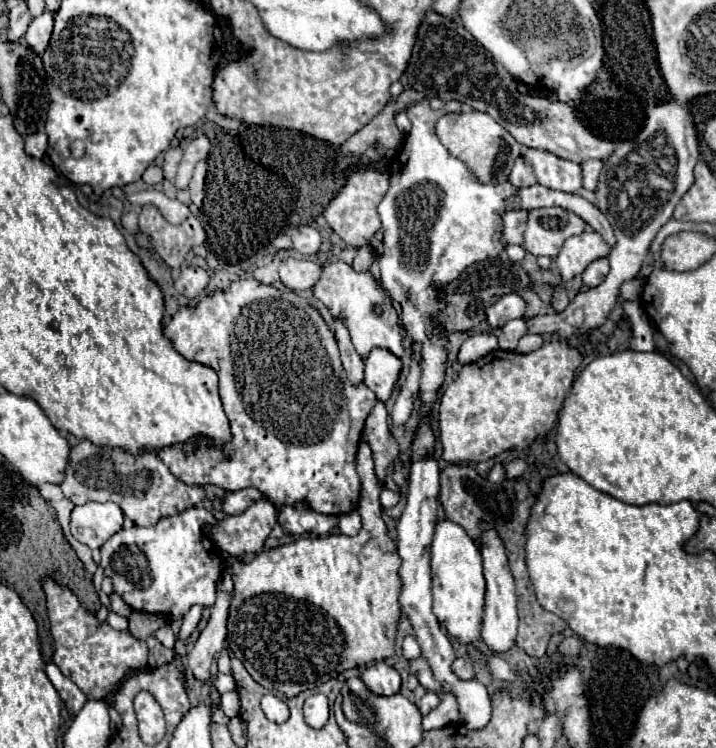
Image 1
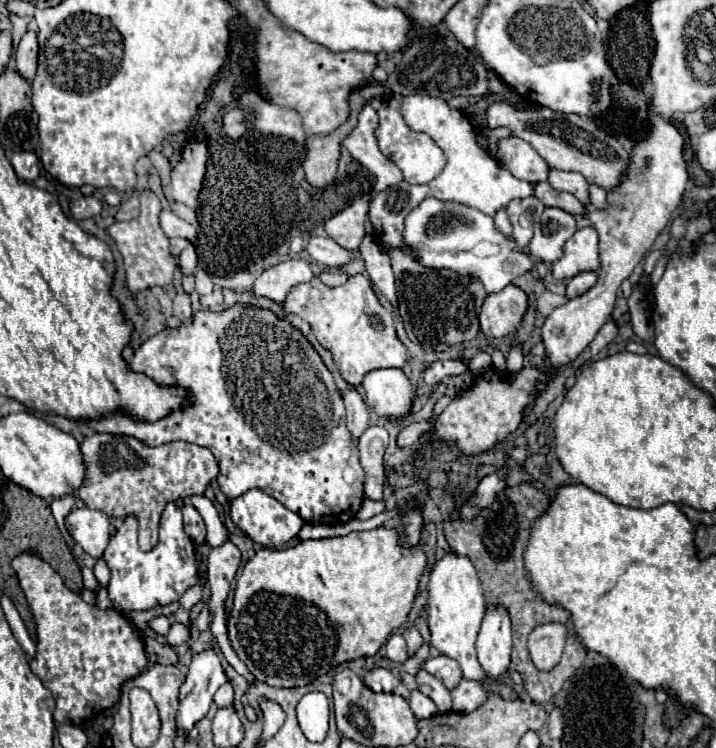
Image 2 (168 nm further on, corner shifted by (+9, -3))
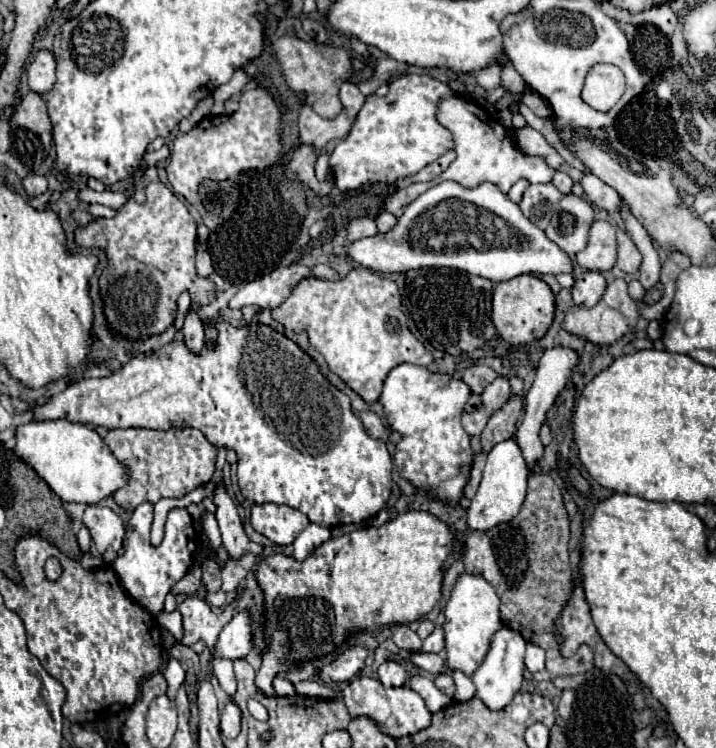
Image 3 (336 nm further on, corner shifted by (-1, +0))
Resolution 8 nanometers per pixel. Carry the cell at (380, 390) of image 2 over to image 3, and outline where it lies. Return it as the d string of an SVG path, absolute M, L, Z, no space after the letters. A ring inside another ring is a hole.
M399 364L393 368L383 382L381 394L387 424L401 434L393 456L399 474L453 508L459 506L473 460L471 436L461 424L461 414L469 396L471 390L463 380L415 364Z

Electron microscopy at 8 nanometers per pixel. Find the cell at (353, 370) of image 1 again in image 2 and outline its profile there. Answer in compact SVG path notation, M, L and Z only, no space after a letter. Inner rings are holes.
M349 385L343 391L343 401L347 407L347 429L351 431L351 437L359 439L363 435L363 431L369 427L369 413L367 413L367 407L365 407L357 387Z

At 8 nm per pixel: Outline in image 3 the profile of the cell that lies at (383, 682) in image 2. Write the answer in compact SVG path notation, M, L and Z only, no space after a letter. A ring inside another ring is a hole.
M395 660L383 662L379 666L377 674L379 674L379 680L383 686L403 686L407 682L407 670Z

